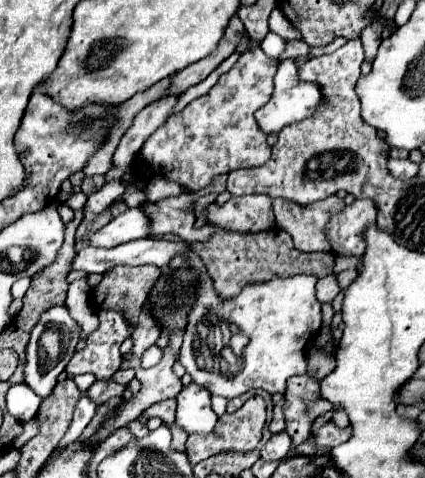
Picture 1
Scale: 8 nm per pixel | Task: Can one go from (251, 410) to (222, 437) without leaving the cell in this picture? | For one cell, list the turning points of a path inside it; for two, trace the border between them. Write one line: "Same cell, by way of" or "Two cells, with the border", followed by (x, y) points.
Same cell, by way of (234, 419)

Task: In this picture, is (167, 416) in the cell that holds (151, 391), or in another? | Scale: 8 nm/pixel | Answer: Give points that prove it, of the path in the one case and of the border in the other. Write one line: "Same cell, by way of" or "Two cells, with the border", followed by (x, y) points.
Two cells, with the border (142, 417), (143, 412), (147, 408), (150, 408), (154, 403), (159, 403), (160, 401), (169, 398), (176, 398)

